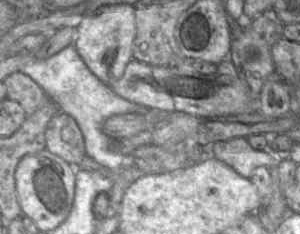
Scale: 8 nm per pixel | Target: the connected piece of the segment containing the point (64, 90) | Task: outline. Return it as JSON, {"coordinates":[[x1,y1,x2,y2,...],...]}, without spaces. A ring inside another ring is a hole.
{"coordinates":[[74,44,45,60,28,56,20,71,31,77,58,104,60,111,76,120,85,138,86,154,90,158,113,172,119,172,127,164,129,156,110,149,115,139,103,132,103,124,113,115,141,114,142,109,147,107,116,95,110,86,102,83,85,64]]}

